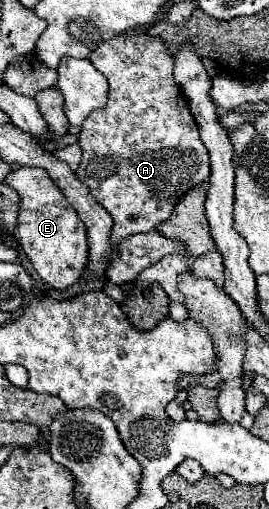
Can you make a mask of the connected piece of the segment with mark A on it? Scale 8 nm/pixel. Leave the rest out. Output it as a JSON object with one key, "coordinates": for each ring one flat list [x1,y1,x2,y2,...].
{"coordinates":[[139,32,119,34,97,46,89,60,109,82,109,102,105,110,93,112,83,122,83,130,79,134,83,156,75,174,79,182,89,188,89,194,93,194,93,198,113,216,115,226,109,254,109,260,113,260,117,257,117,244,123,238,137,232,157,230,157,226,173,214,175,204,187,190,209,180,209,154,199,138,191,110,173,80,173,58,169,56,163,40]]}

